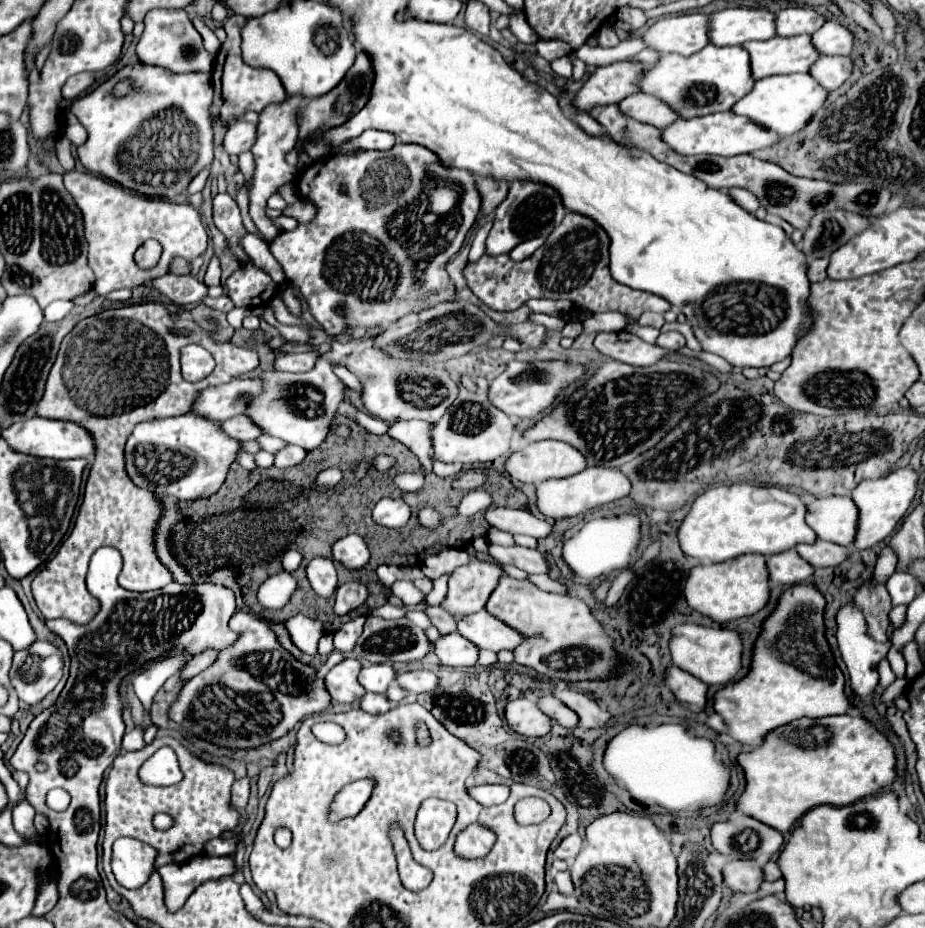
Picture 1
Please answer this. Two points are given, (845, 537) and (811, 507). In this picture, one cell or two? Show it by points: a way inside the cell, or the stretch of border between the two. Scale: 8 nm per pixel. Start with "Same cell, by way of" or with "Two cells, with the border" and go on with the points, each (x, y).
Same cell, by way of (830, 521)

